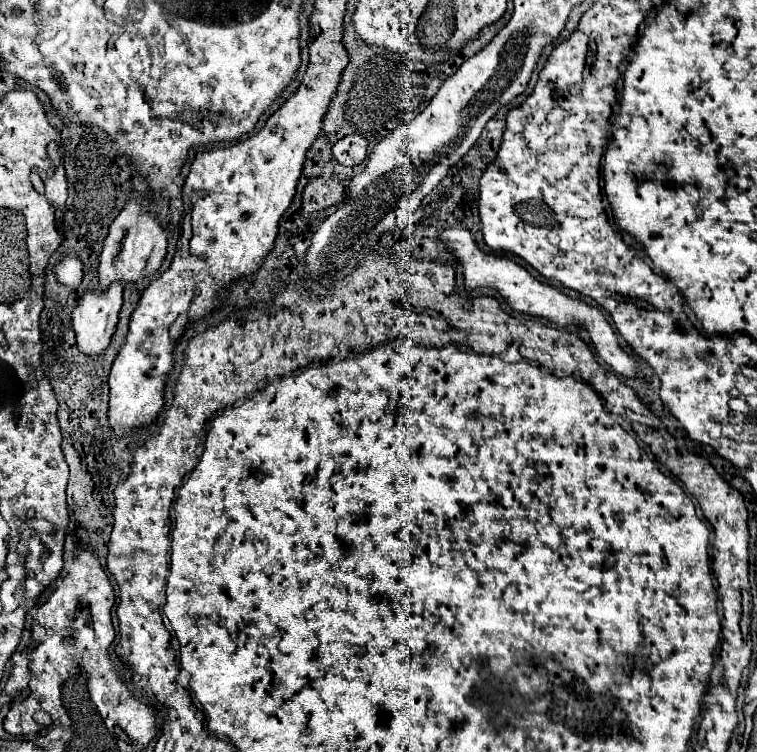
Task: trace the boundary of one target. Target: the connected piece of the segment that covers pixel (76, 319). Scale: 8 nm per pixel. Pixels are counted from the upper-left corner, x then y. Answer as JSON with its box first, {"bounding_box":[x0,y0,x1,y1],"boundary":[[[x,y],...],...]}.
{"bounding_box":[72,283,122,357],"boundary":[[[112,283],[112,287],[108,287],[106,293],[88,291],[80,299],[80,303],[76,305],[74,315],[72,315],[72,325],[74,325],[74,331],[76,331],[76,343],[78,343],[80,353],[84,353],[88,357],[104,355],[104,351],[108,349],[112,335],[116,331],[120,309],[122,309],[122,285],[120,283]]]}

